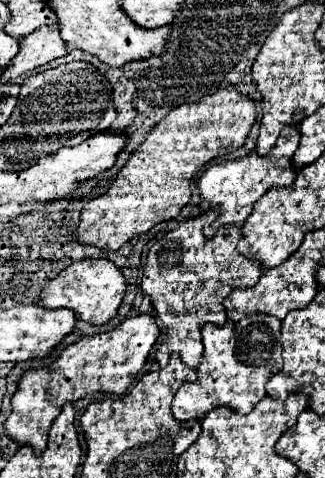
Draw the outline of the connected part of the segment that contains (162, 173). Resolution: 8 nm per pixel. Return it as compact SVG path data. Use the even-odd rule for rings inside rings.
M220 87L214 95L172 109L130 155L112 187L84 205L78 227L80 241L118 251L126 241L146 233L156 223L174 219L190 201L190 181L198 171L210 159L242 147L254 121L256 103L234 87Z

